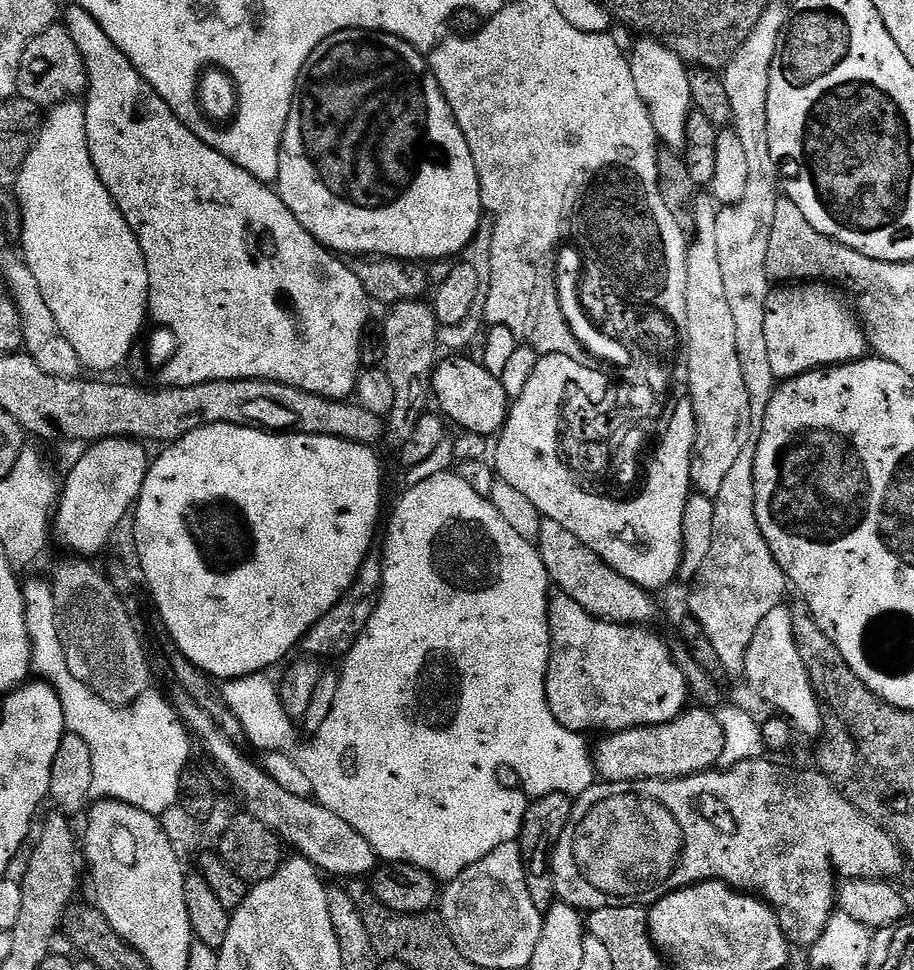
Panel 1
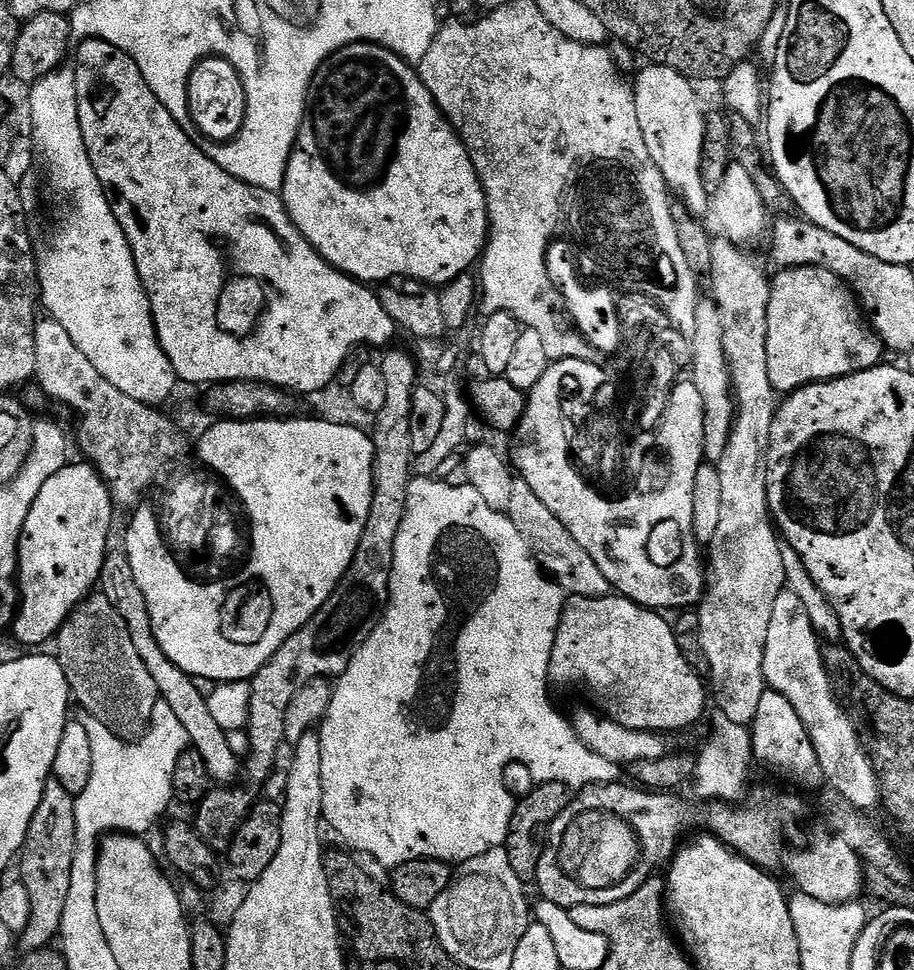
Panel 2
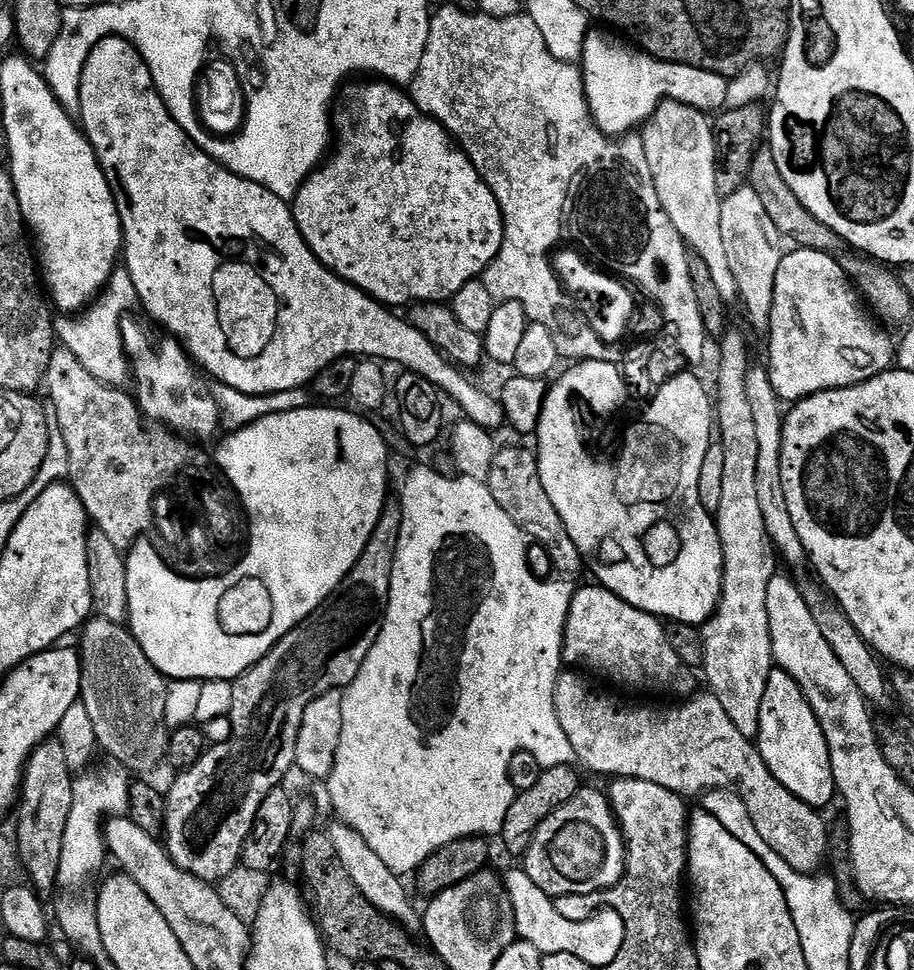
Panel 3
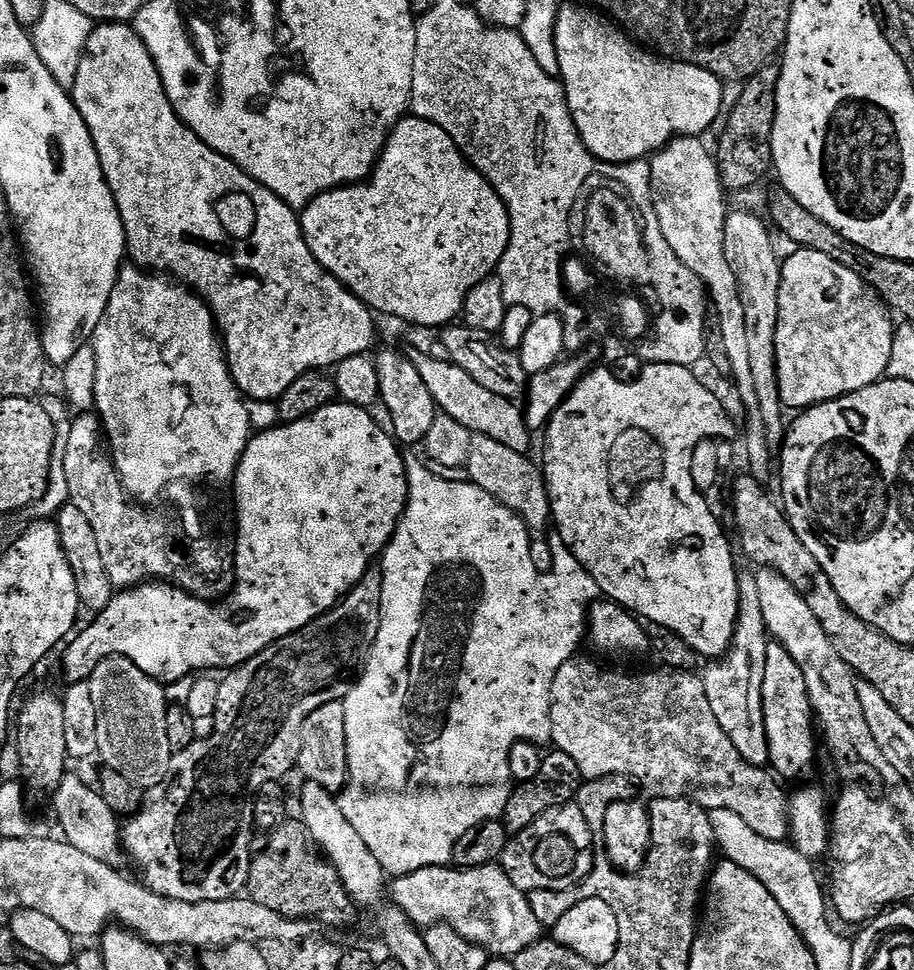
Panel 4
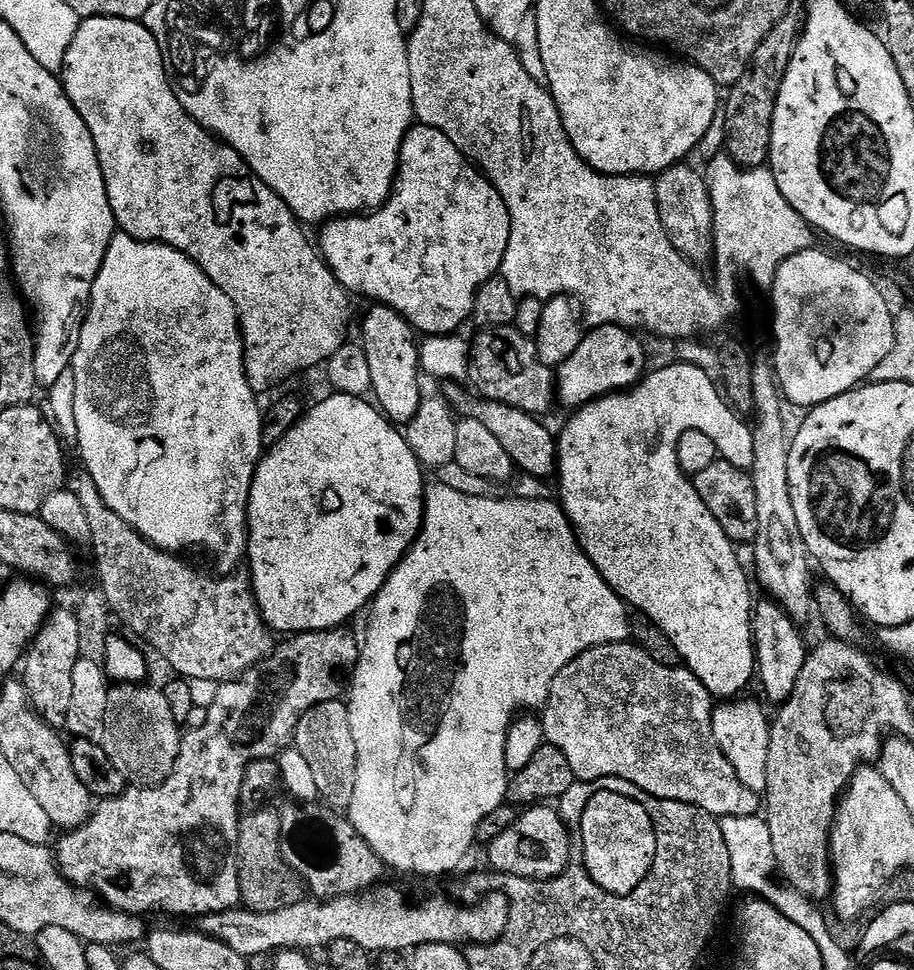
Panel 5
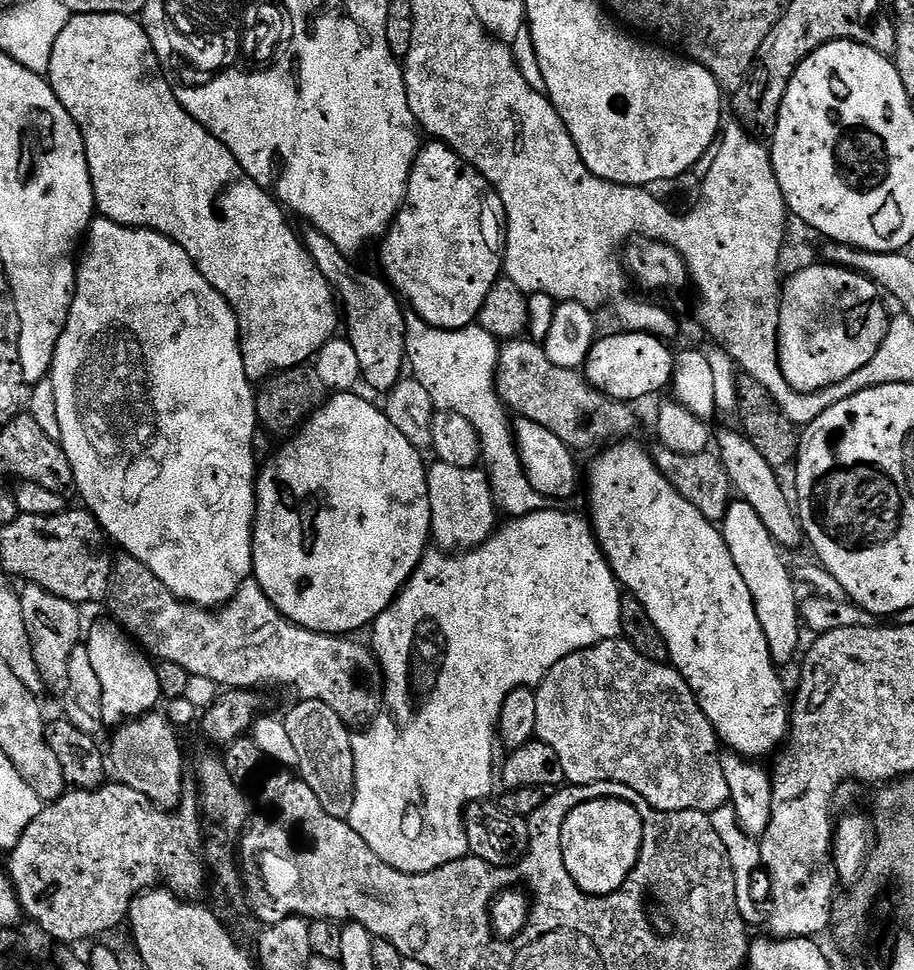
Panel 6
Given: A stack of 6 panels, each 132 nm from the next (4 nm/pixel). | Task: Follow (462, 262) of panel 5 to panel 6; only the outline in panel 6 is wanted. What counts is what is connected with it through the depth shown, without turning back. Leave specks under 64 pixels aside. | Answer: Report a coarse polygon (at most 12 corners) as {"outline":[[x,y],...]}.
{"outline":[[425,143],[378,244],[383,279],[447,332],[501,279],[502,198]]}

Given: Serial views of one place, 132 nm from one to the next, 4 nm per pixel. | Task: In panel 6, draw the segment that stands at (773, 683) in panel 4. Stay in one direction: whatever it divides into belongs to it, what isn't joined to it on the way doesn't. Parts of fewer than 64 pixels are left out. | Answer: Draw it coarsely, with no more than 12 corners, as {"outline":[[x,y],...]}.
{"outline":[[739,498],[724,541],[772,662],[800,648],[801,601],[781,545]]}

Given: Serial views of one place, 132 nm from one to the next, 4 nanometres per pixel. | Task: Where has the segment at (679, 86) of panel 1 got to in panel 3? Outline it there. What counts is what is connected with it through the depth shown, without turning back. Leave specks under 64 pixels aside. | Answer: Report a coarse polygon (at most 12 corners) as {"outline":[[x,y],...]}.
{"outline":[[664,100],[639,135],[662,210],[735,301],[713,121]]}

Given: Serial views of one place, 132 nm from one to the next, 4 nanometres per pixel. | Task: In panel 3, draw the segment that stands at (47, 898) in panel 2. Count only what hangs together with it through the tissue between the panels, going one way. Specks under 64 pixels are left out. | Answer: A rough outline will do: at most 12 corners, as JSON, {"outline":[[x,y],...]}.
{"outline":[[37,745],[18,793],[18,846],[37,893],[57,887],[73,769]]}

